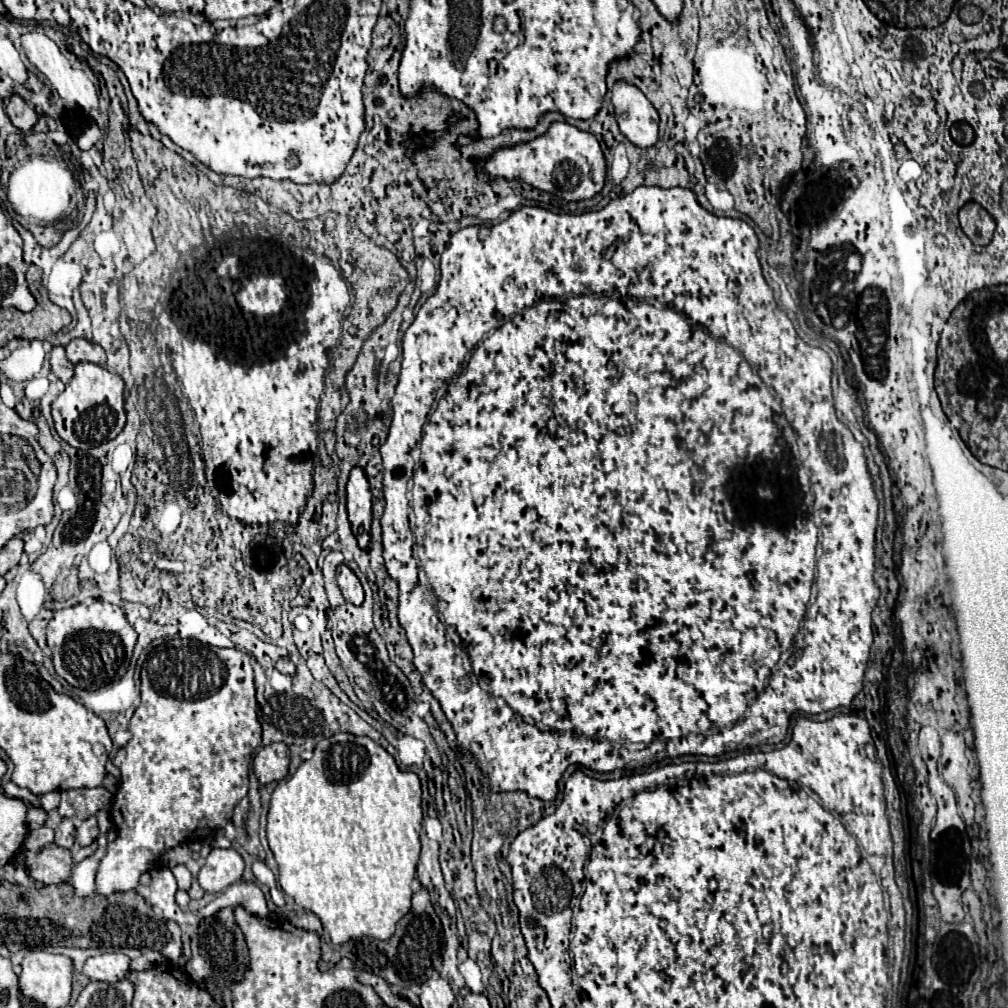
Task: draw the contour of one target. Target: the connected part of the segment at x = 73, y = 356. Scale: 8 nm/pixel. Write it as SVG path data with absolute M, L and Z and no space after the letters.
M84 338L72 340L66 346L66 356L68 356L68 360L72 364L78 364L78 362L94 362L98 366L106 364L106 354L104 354L102 346L96 344L96 342L84 340Z

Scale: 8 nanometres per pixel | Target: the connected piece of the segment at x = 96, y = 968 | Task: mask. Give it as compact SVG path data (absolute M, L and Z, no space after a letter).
M100 954L100 956L86 960L82 974L88 976L90 980L114 984L114 982L126 978L128 966L130 966L130 958L124 954Z

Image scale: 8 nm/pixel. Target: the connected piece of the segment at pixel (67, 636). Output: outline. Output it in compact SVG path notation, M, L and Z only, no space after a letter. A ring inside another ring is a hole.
M102 600L58 610L48 622L46 636L56 672L68 684L84 690L98 690L110 684L116 674L126 674L138 638L136 630L128 624L122 608Z

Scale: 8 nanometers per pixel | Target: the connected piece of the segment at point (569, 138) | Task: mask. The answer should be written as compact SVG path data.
M556 122L550 132L538 136L528 144L518 144L512 148L500 148L486 162L486 174L494 178L520 178L538 190L556 194L562 200L578 202L596 196L606 180L606 160L600 150L598 140L590 132L582 132L566 122Z

